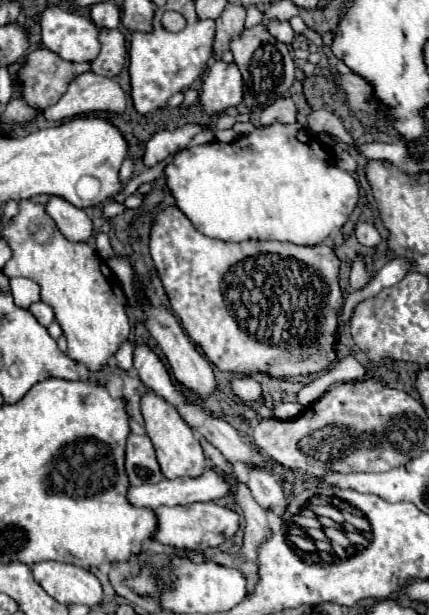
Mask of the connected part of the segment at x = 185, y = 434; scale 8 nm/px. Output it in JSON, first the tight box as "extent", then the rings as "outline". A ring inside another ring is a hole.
{"extent":[142,392,206,478],"outline":[[[146,392],[142,396],[142,416],[146,422],[146,434],[150,436],[154,448],[156,448],[158,464],[162,468],[164,478],[180,478],[180,476],[198,478],[204,474],[206,456],[202,452],[202,446],[196,440],[196,436],[192,434],[192,428],[180,418],[180,414],[176,412],[176,408],[172,404],[164,402],[160,396],[156,396],[152,392]]]}

